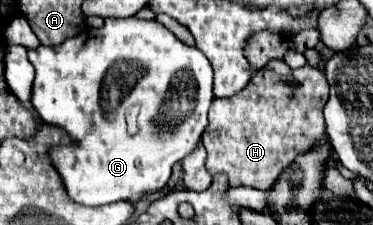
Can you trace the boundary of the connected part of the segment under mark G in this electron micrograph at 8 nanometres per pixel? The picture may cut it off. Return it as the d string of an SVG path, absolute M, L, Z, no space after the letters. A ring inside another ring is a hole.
M138 17L106 19L98 29L98 35L86 31L56 47L38 45L36 49L28 49L28 59L36 69L30 103L44 123L62 127L70 137L70 145L50 147L50 159L62 177L70 199L80 205L100 207L116 201L134 203L160 191L170 179L172 165L182 161L196 149L196 145L200 145L200 137L208 127L208 109L214 99L212 65L198 47L182 43L158 21L144 21ZM135 105L140 106L137 129L135 133L130 133L127 115Z

